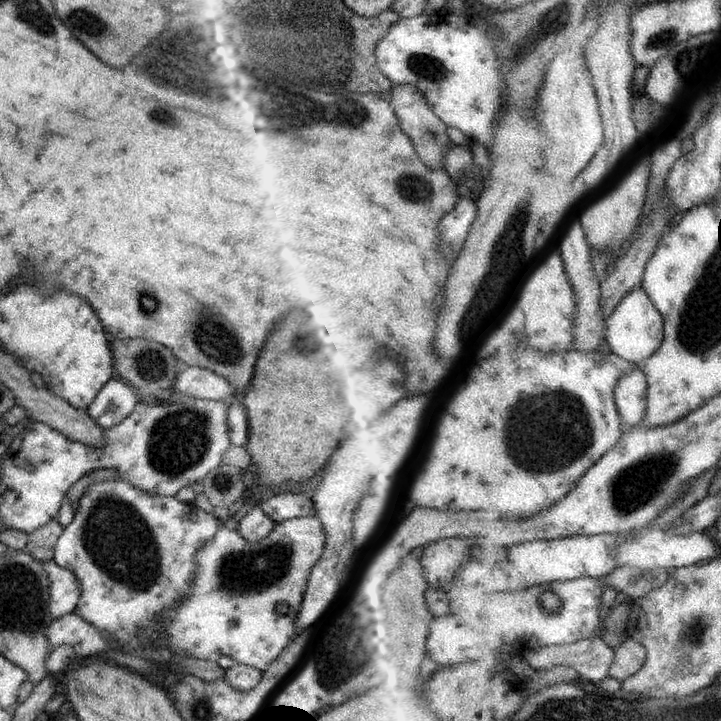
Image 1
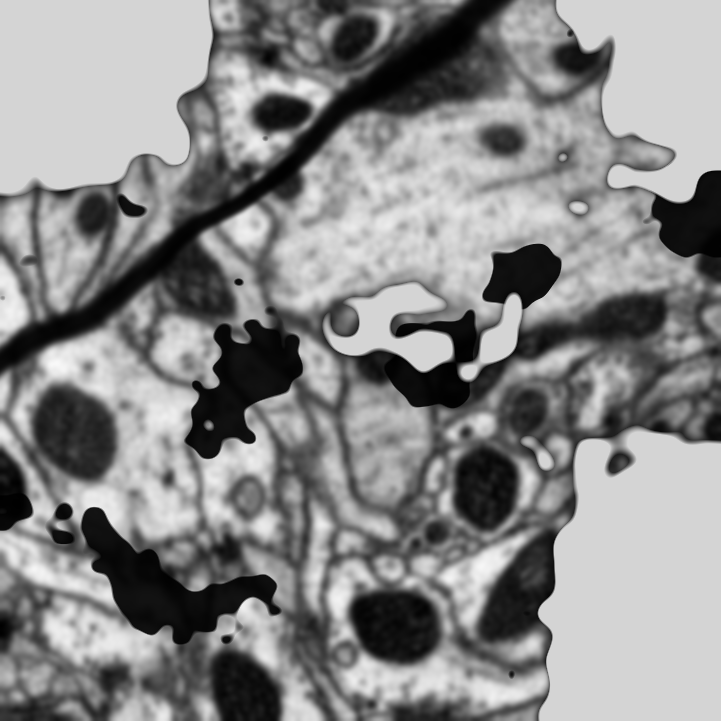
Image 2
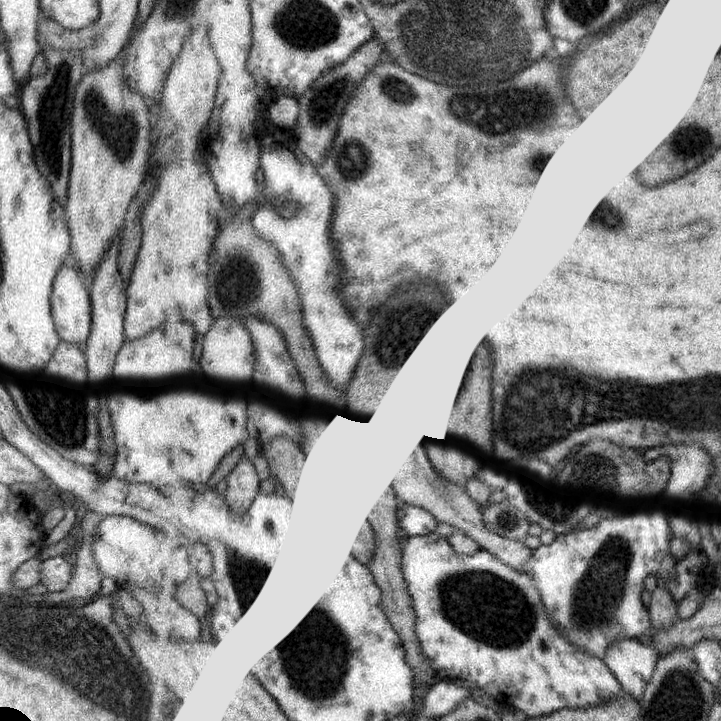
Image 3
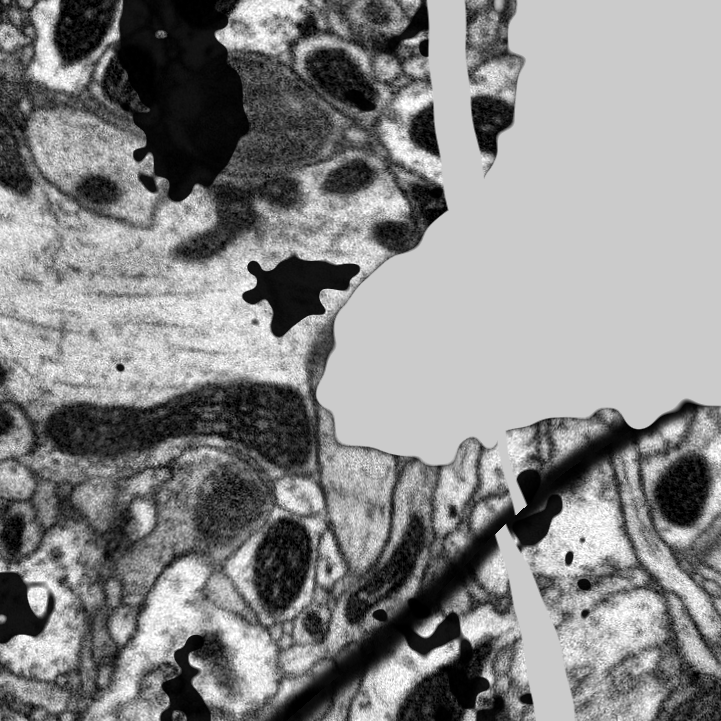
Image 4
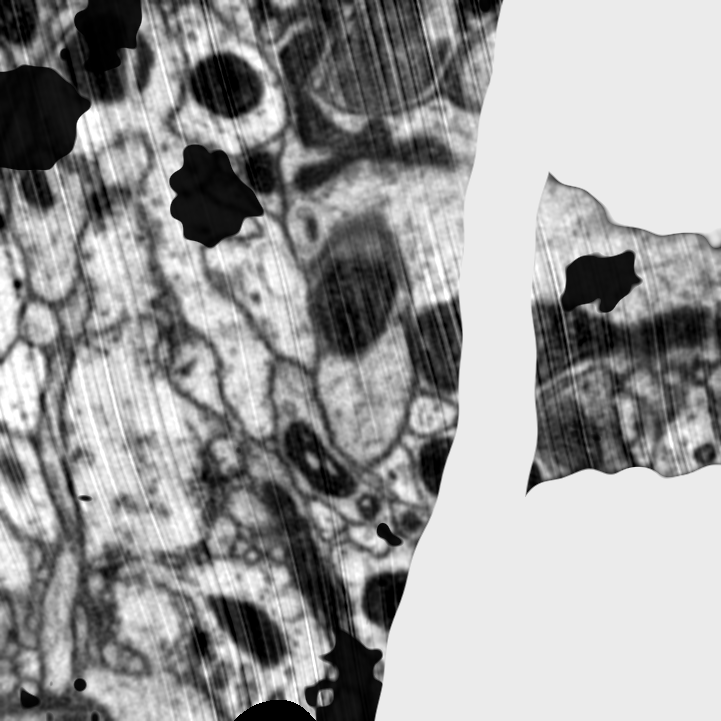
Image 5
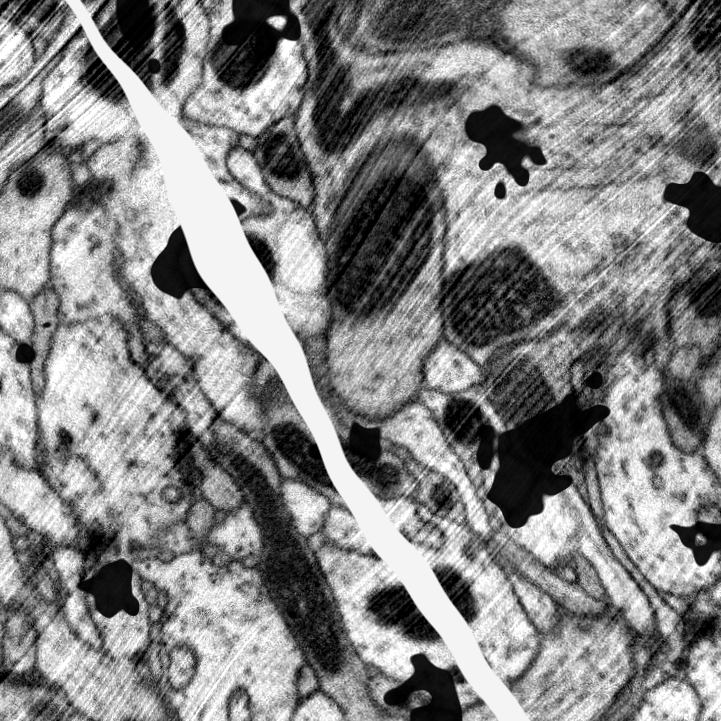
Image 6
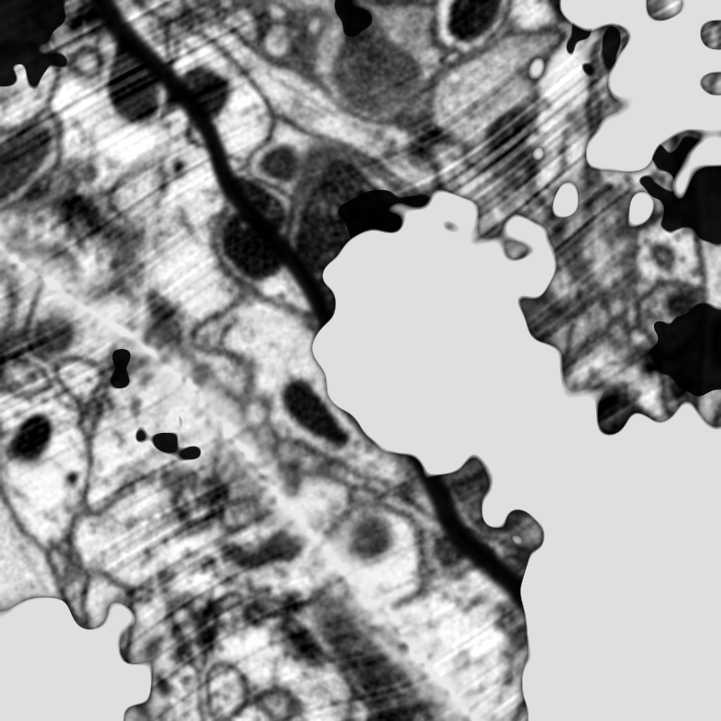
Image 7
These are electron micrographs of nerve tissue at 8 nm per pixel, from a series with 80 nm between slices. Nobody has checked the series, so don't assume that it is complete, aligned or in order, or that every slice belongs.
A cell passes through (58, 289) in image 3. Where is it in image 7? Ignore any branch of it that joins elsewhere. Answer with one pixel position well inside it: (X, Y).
(79, 378)

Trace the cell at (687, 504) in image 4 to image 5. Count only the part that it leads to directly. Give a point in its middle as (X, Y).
(9, 474)

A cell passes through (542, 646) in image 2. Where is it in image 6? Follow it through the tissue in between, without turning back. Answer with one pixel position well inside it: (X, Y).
(562, 517)

